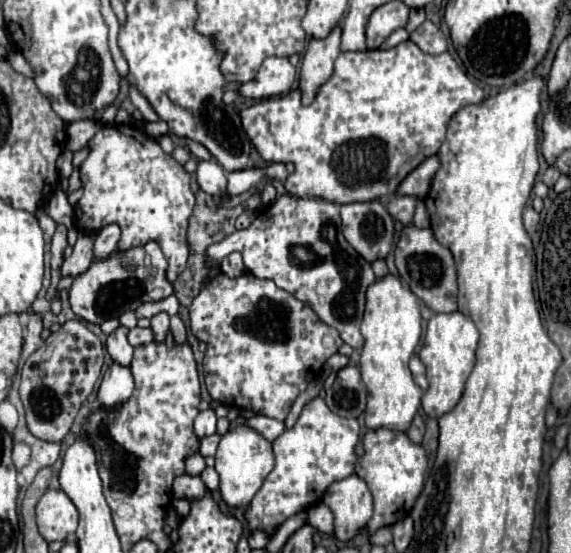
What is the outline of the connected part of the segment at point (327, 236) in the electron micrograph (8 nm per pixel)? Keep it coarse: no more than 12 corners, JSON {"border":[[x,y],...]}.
{"border":[[280,196],[208,248],[306,302],[352,348],[372,266],[340,208]]}

